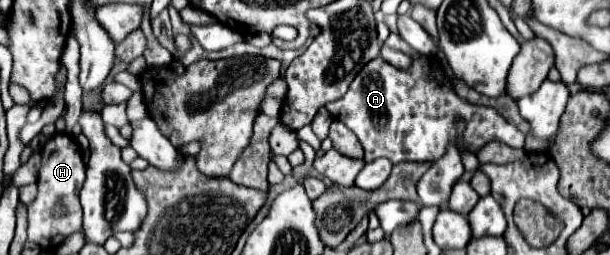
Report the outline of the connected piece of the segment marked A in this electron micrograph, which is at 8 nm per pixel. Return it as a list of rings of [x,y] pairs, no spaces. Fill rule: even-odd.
[[[382,57],[368,61],[356,73],[348,93],[326,105],[334,119],[342,121],[356,133],[364,147],[364,161],[386,157],[392,163],[400,161],[438,161],[450,143],[476,153],[490,141],[502,141],[508,147],[524,149],[524,133],[508,123],[496,109],[472,105],[458,97],[452,79],[444,73],[438,57],[412,57],[408,69],[398,69]],[[456,119],[464,121],[462,135],[456,129]]]

